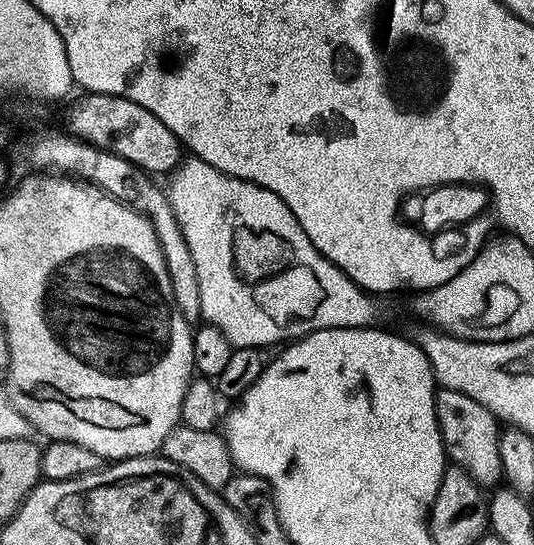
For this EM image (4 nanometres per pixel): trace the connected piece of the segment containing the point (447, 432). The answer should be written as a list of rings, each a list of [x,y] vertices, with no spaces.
[[[445,388],[436,391],[435,415],[438,418],[443,447],[448,459],[469,472],[473,480],[483,489],[496,487],[503,477],[498,444],[501,428],[498,419],[479,401],[470,399],[464,393]]]

